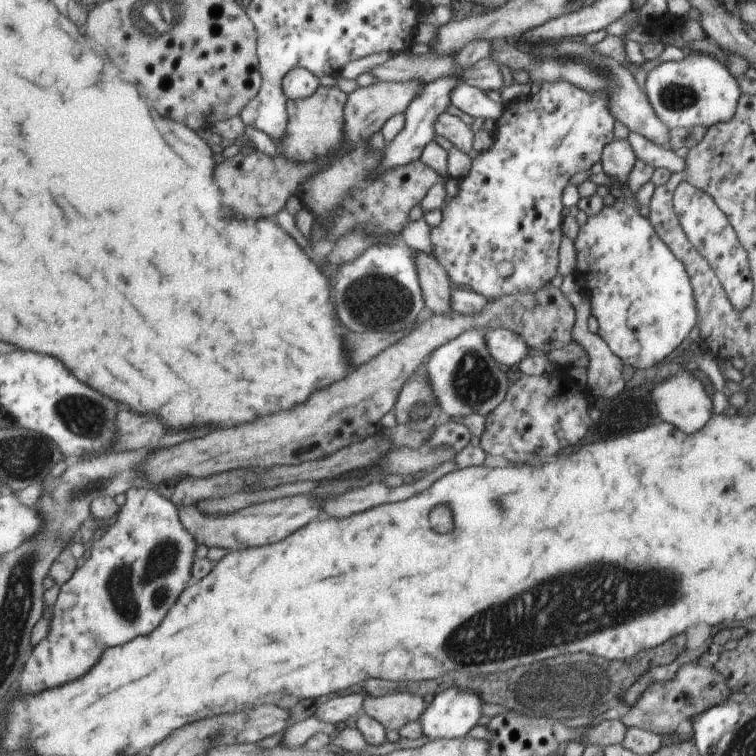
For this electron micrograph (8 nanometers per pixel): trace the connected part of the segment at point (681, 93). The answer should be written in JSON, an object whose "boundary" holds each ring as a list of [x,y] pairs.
{"boundary":[[[687,50],[680,62],[665,62],[651,68],[646,73],[643,86],[653,114],[668,129],[693,126],[705,126],[707,129],[707,126],[723,124],[735,114],[735,102],[739,98],[737,82],[731,78],[726,66]]]}

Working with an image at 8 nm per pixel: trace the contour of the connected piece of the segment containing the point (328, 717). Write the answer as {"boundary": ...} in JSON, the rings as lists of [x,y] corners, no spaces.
{"boundary":[[[360,693],[345,694],[345,696],[328,696],[323,703],[312,709],[313,715],[321,722],[344,722],[347,718],[359,714],[363,709],[364,696]]]}

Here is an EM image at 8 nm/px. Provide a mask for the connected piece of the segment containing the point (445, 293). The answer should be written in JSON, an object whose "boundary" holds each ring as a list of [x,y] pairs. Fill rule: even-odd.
{"boundary":[[[413,250],[413,262],[416,264],[420,288],[424,296],[424,312],[447,314],[449,308],[449,277],[443,267],[437,264],[433,256]]]}

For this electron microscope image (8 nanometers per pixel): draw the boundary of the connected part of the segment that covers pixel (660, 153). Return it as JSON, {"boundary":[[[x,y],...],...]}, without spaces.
{"boundary":[[[628,132],[627,144],[633,149],[637,160],[645,162],[655,168],[667,168],[669,172],[681,172],[685,168],[685,160],[675,156],[675,152],[662,146],[657,146],[649,140],[645,140],[638,134]]]}

